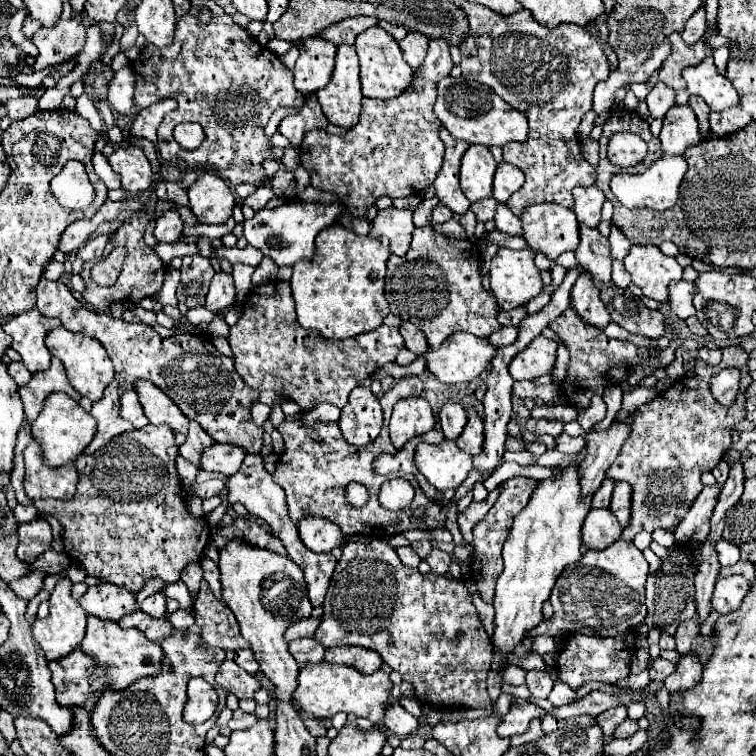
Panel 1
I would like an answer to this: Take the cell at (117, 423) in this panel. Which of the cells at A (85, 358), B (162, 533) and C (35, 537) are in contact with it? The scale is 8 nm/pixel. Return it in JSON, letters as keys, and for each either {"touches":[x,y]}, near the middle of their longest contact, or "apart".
{"A":{"touches":[104,391]},"B":{"touches":[108,442]},"C":"apart"}

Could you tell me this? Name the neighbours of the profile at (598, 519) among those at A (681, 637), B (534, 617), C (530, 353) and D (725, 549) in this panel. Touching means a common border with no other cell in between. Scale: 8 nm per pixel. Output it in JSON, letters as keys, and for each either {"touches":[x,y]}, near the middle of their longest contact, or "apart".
{"A":"apart","B":{"touches":[580,530]},"C":"apart","D":"apart"}

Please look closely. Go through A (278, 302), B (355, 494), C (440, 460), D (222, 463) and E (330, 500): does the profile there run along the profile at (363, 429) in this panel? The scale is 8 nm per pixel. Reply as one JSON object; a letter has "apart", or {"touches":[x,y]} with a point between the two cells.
{"A":{"touches":[348,394]},"B":"apart","C":"apart","D":"apart","E":{"touches":[369,442]}}

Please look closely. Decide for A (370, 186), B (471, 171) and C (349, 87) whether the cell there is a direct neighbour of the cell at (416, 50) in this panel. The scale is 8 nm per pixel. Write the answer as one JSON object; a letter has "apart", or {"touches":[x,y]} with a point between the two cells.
{"A":{"touches":[425,56]},"B":"apart","C":"apart"}

